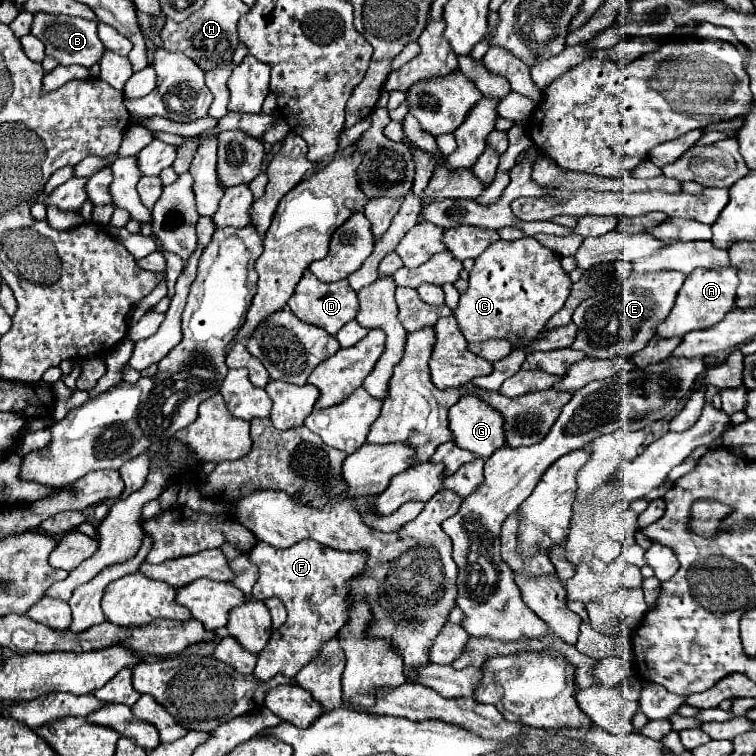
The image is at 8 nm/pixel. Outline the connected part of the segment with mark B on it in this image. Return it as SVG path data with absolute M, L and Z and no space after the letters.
M36 14L32 24L32 34L44 42L46 54L56 58L62 66L80 64L80 66L94 66L100 62L104 54L104 44L100 44L96 22L84 20L84 18L72 18L72 16L54 16L54 14Z

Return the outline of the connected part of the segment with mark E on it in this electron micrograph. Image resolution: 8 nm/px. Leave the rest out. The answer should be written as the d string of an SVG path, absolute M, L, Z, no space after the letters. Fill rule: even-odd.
M662 270L652 274L634 274L616 292L604 292L584 300L574 312L574 324L578 326L574 350L582 350L590 358L612 358L612 356L634 356L640 352L656 332L656 326L668 316L682 288L686 274L674 270ZM618 324L618 330L616 330Z

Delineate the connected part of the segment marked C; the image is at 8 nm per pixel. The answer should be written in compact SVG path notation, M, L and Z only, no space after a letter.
M530 236L492 244L476 258L468 282L470 286L460 296L460 304L454 312L466 340L478 344L502 338L514 348L526 346L544 330L550 316L566 304L572 288L572 280L568 272L564 272L560 256Z

